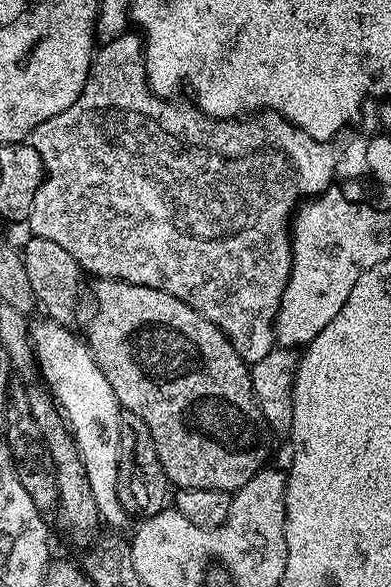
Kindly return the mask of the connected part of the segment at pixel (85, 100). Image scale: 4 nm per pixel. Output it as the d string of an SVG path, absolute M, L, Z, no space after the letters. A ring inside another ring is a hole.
M121 40L103 44L91 60L90 73L86 77L80 95L72 103L72 107L60 111L60 115L52 115L52 119L44 119L44 123L40 123L29 135L28 143L38 152L44 170L40 187L34 192L32 199L28 218L29 232L40 239L52 239L52 243L56 243L56 247L64 247L64 251L68 251L68 255L72 255L72 259L76 259L85 272L87 269L88 272L95 273L93 275L95 278L108 281L127 281L133 285L152 287L180 299L188 307L195 309L204 319L211 321L216 328L221 329L222 334L229 339L232 347L247 366L255 365L260 359L264 359L264 355L268 355L270 349L275 348L274 316L278 314L278 304L282 302L284 287L290 278L294 253L292 250L288 253L282 253L282 245L278 245L278 253L274 253L274 249L270 249L270 245L254 245L254 249L246 249L246 245L238 245L238 249L234 249L234 245L230 245L230 249L214 249L214 241L218 241L218 237L214 237L214 217L218 217L218 209L214 209L214 205L218 205L218 201L222 201L222 205L230 205L230 209L222 209L222 217L226 217L226 213L230 213L230 241L234 241L234 237L238 237L238 241L254 241L254 237L262 237L262 233L258 233L258 229L262 229L262 221L266 221L266 217L274 217L274 213L270 213L270 209L262 209L262 177L270 177L270 169L266 169L266 165L270 165L270 157L262 157L262 145L274 145L274 141L270 141L270 137L274 137L274 113L262 111L242 120L215 119L194 108L190 113L190 157L180 157L180 159L172 157L170 159L170 157L158 155L164 151L146 149L144 141L134 139L134 129L140 127L144 121L142 121L142 115L138 115L138 119L134 119L132 107L138 101L146 105L146 101L151 101L154 94L150 92L144 80L143 66L139 62L138 65L134 62L133 51L122 49L122 44ZM246 141L250 141L250 157L246 157L246 153L242 153L242 145L246 145ZM218 181L222 181L222 189L226 189L226 197L218 197Z

